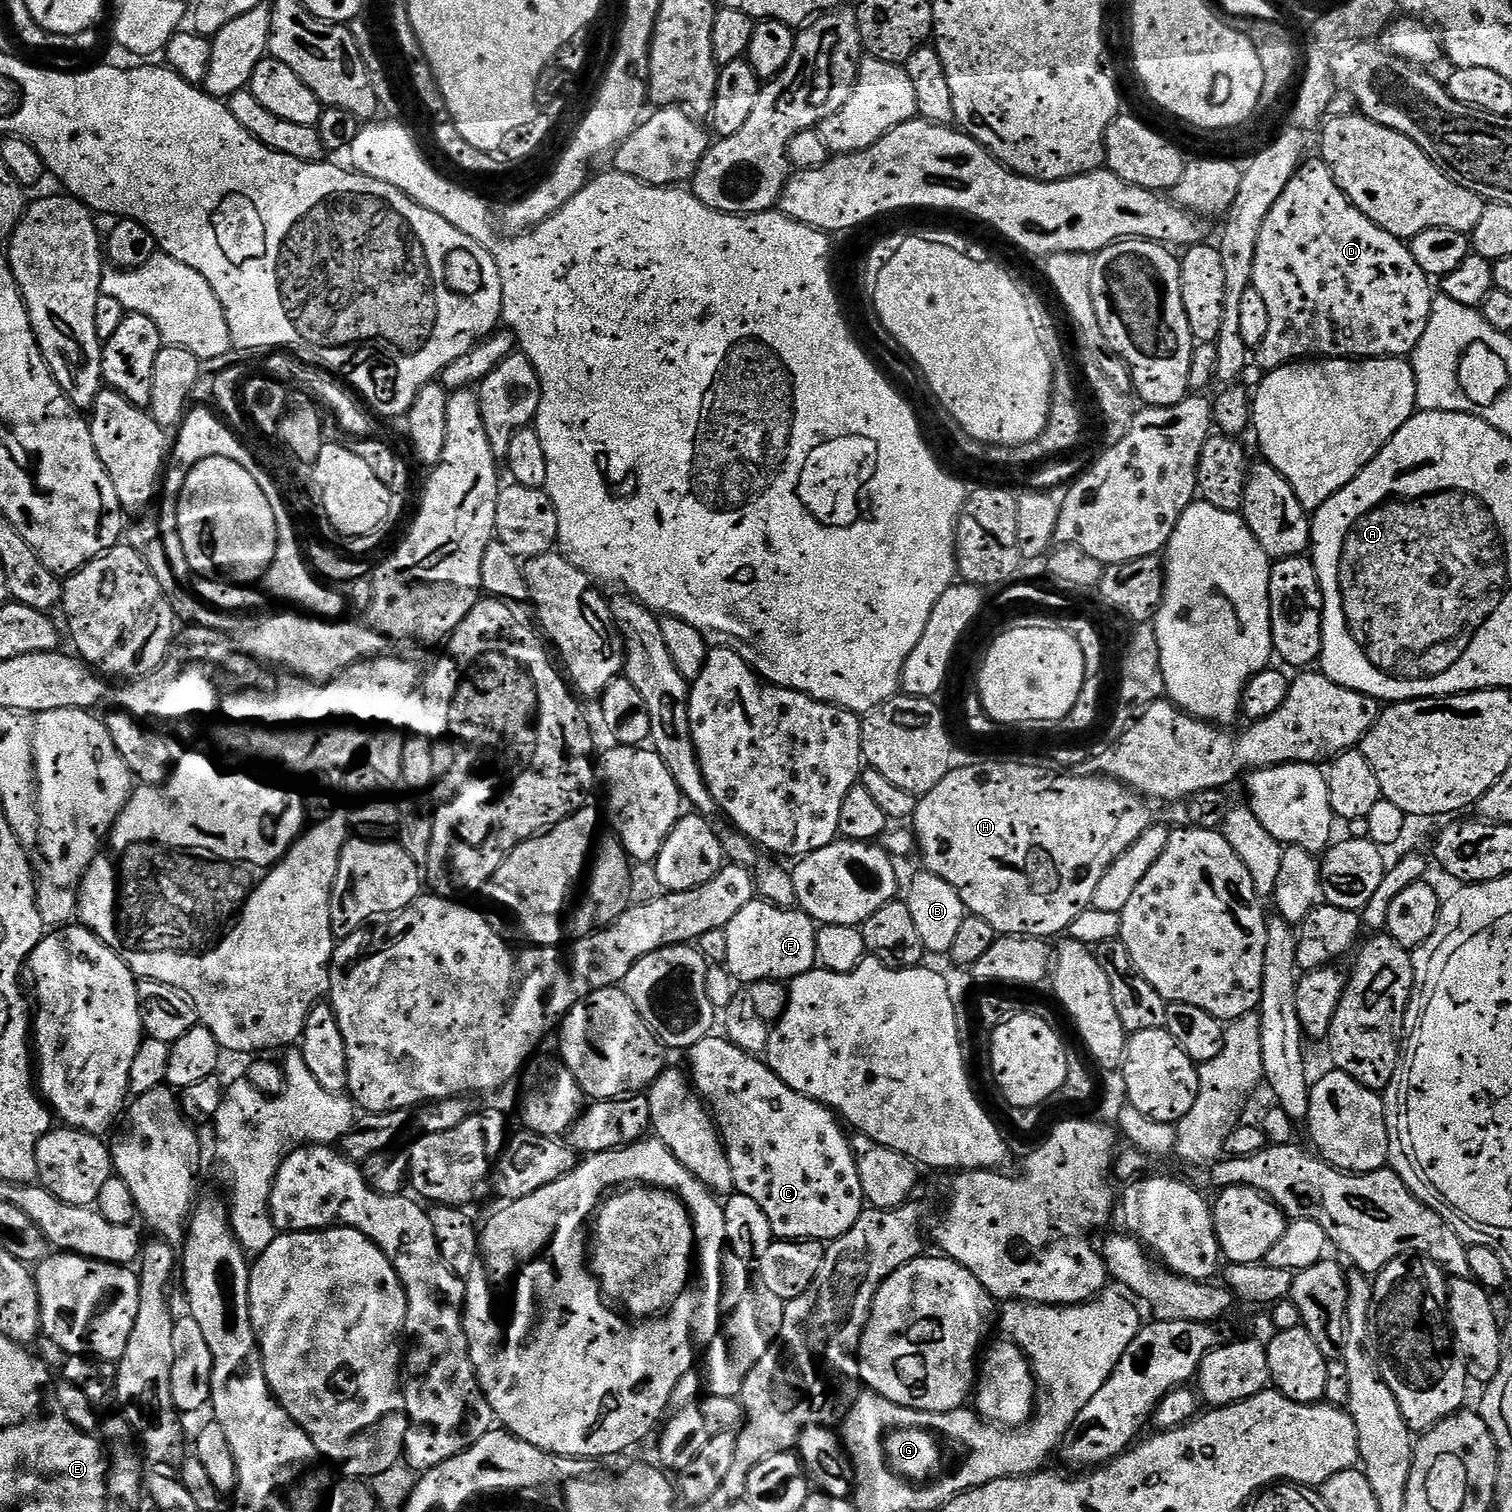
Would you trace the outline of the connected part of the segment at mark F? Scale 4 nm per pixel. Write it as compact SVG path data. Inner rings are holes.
M765 899L751 900L724 929L726 958L724 964L741 985L751 986L763 980L791 982L794 977L817 967L817 921L799 907L780 908Z

